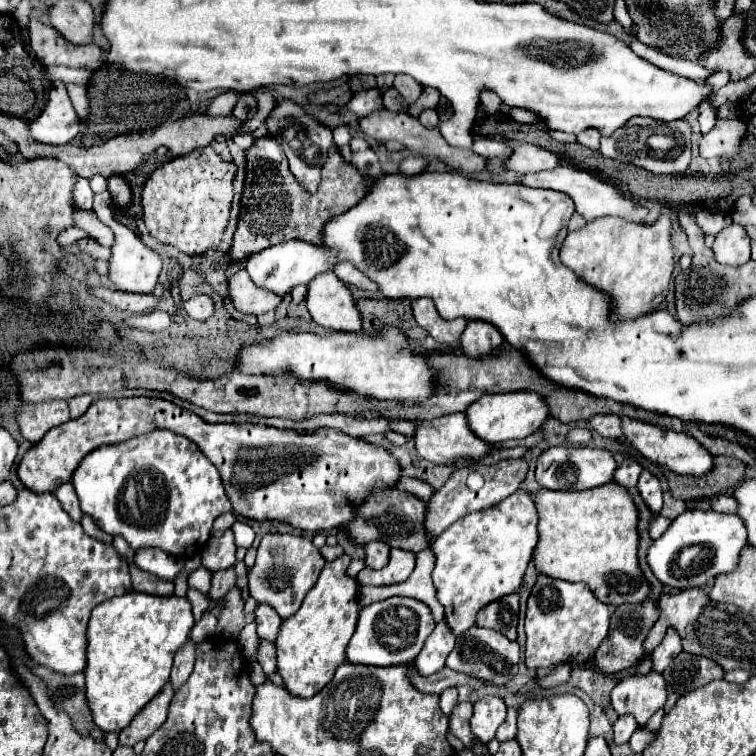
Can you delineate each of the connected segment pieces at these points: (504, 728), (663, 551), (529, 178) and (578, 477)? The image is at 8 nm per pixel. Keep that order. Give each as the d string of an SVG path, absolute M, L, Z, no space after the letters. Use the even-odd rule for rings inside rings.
M508 708L508 718L506 718L506 722L498 728L498 732L496 732L496 738L500 740L500 742L504 742L504 740L514 740L516 738L516 716L518 716L518 712L516 712L516 708Z
M686 510L674 522L670 528L652 542L648 548L648 564L656 578L678 590L694 588L694 586L706 586L712 584L718 574L726 574L736 570L740 562L740 552L748 544L746 538L746 526L736 514L720 514L714 510Z
M566 164L558 166L556 170L550 170L550 172L526 174L524 176L524 184L532 186L532 188L550 188L550 190L558 190L558 192L568 194L574 200L574 204L576 204L576 212L580 216L584 216L586 222L592 222L594 218L608 216L608 214L610 216L622 216L622 218L628 218L632 222L644 222L646 216L648 216L648 208L640 206L640 202L636 202L632 198L626 198L612 184L606 184L604 180L592 176L586 170L578 170L578 168L572 168L572 166L566 166Z
M556 446L540 454L536 464L536 480L542 488L548 488L548 490L580 492L580 490L592 490L592 488L598 488L600 484L610 482L614 478L614 470L616 470L616 462L608 450L598 450L588 446Z

